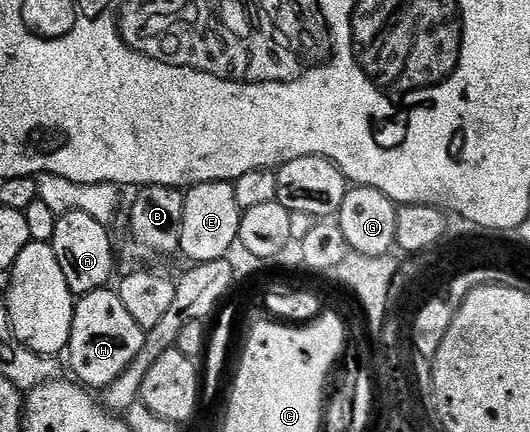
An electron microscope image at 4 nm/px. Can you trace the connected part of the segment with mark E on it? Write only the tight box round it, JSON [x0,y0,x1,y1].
[180,182,241,264]

